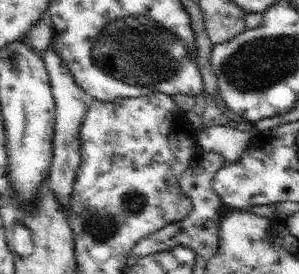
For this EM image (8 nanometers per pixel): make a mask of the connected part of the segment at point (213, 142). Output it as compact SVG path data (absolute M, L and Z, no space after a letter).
M223 125L204 127L198 132L198 148L201 152L215 151L224 156L225 163L233 164L240 159L242 152L258 133L256 126L248 132L240 132Z

